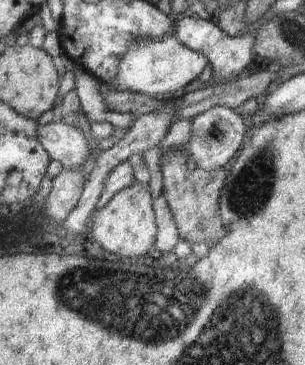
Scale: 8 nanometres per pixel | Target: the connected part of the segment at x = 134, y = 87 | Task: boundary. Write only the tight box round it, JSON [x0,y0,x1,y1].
[106,35,209,97]

